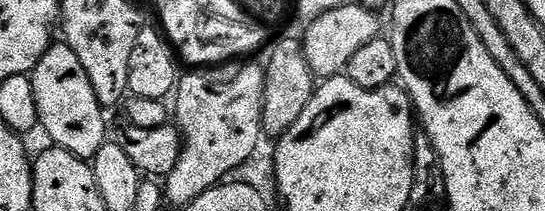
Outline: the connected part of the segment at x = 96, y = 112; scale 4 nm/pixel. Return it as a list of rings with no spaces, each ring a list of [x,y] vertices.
[[[53,44],[40,57],[30,77],[34,88],[34,100],[38,104],[39,125],[42,130],[44,126],[45,132],[48,133],[49,143],[52,146],[60,146],[79,158],[85,160],[93,158],[98,148],[104,146],[106,141],[104,133],[107,132],[108,126],[104,123],[105,107],[101,106],[98,96],[94,96],[94,88],[90,84],[88,70],[82,68],[82,60],[78,60],[78,56],[74,56],[74,52],[66,44]]]

